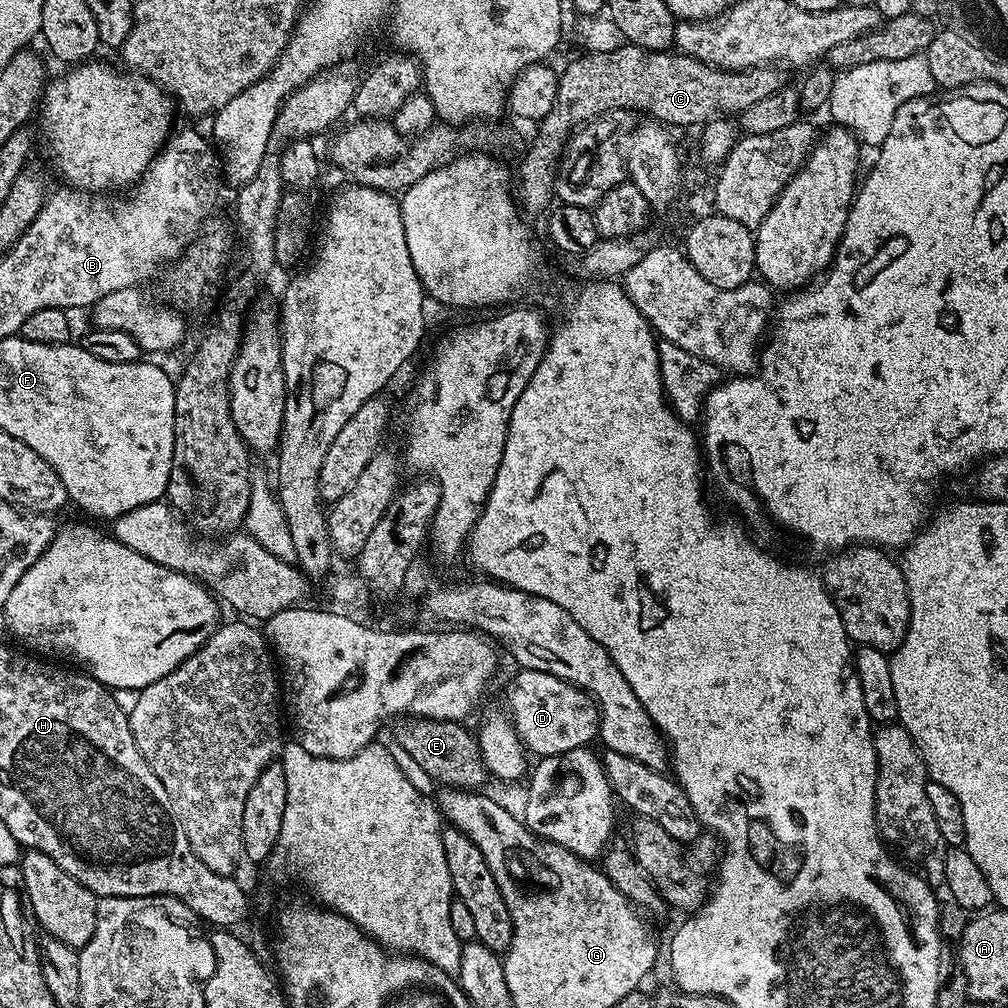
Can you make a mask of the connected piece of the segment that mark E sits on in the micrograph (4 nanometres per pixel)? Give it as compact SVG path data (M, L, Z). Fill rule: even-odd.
M404 718L396 728L399 751L409 756L426 775L437 780L440 786L480 790L490 780L488 767L480 753L480 742L464 729L463 723L454 720L425 720L423 718Z

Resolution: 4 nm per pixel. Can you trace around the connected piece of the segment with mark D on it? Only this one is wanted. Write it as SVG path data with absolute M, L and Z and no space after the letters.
M526 668L517 673L504 692L504 704L512 729L531 755L562 756L570 750L589 747L591 740L599 737L600 708L588 693L542 670Z

